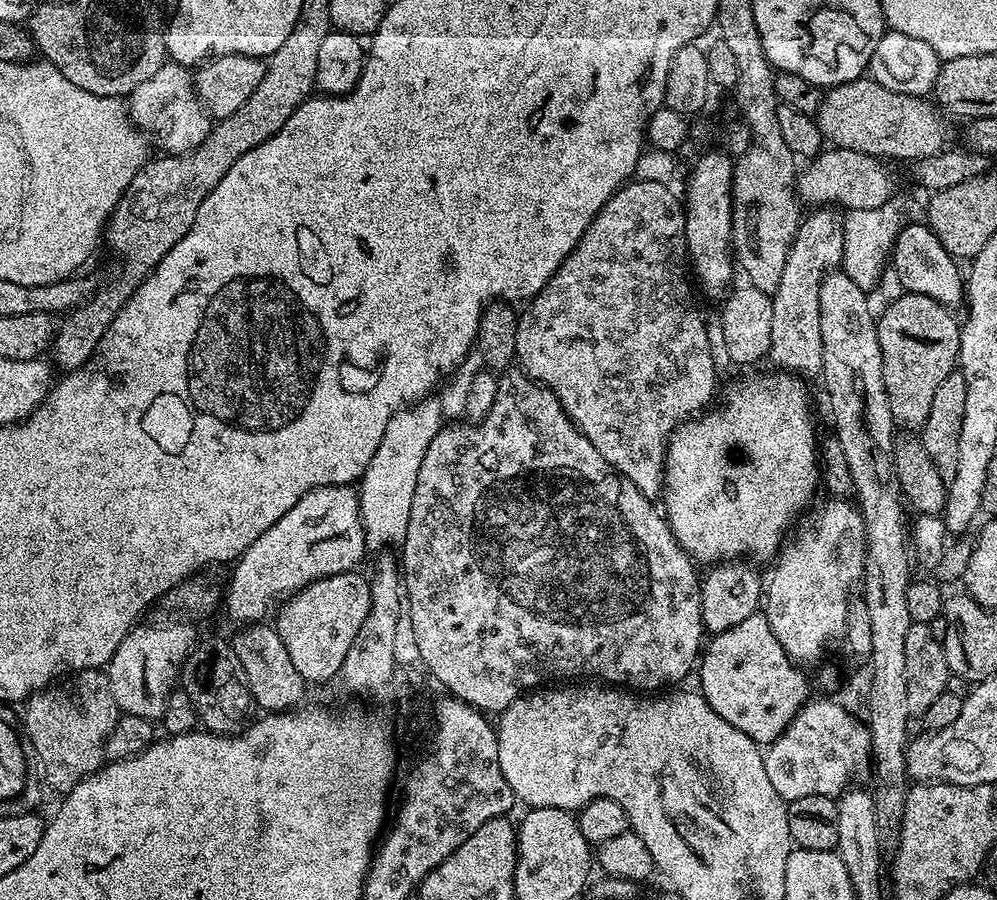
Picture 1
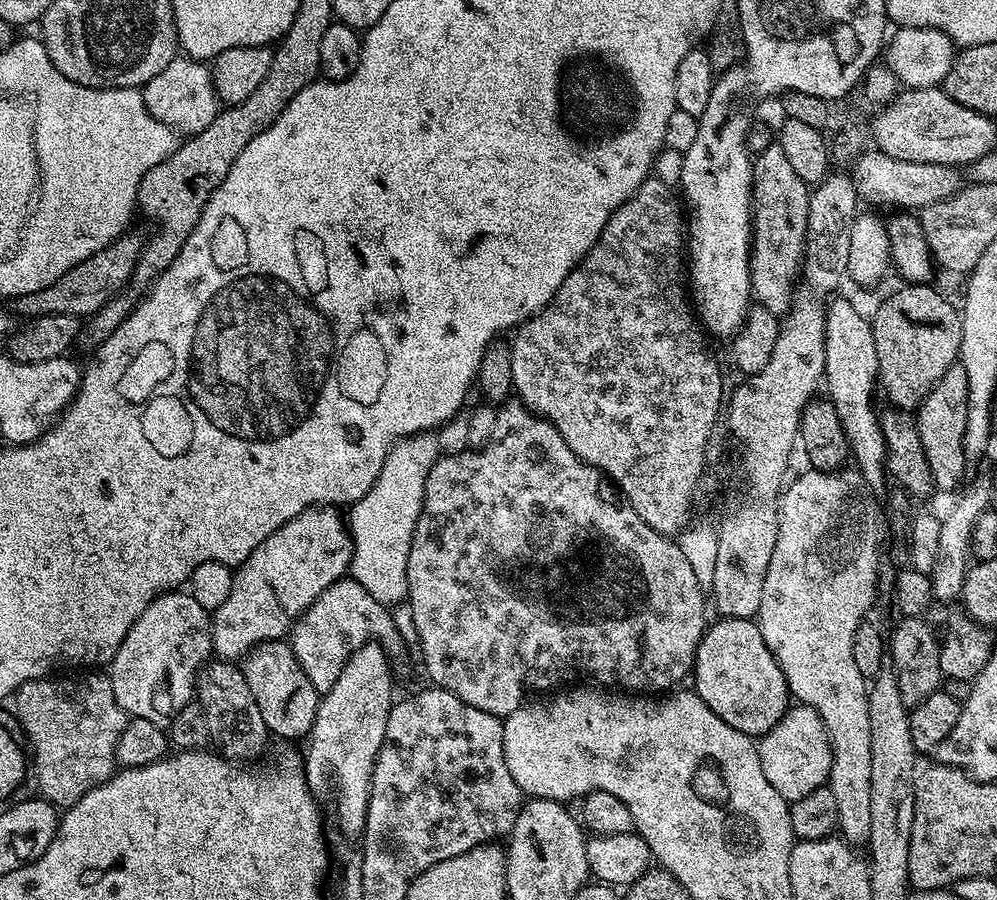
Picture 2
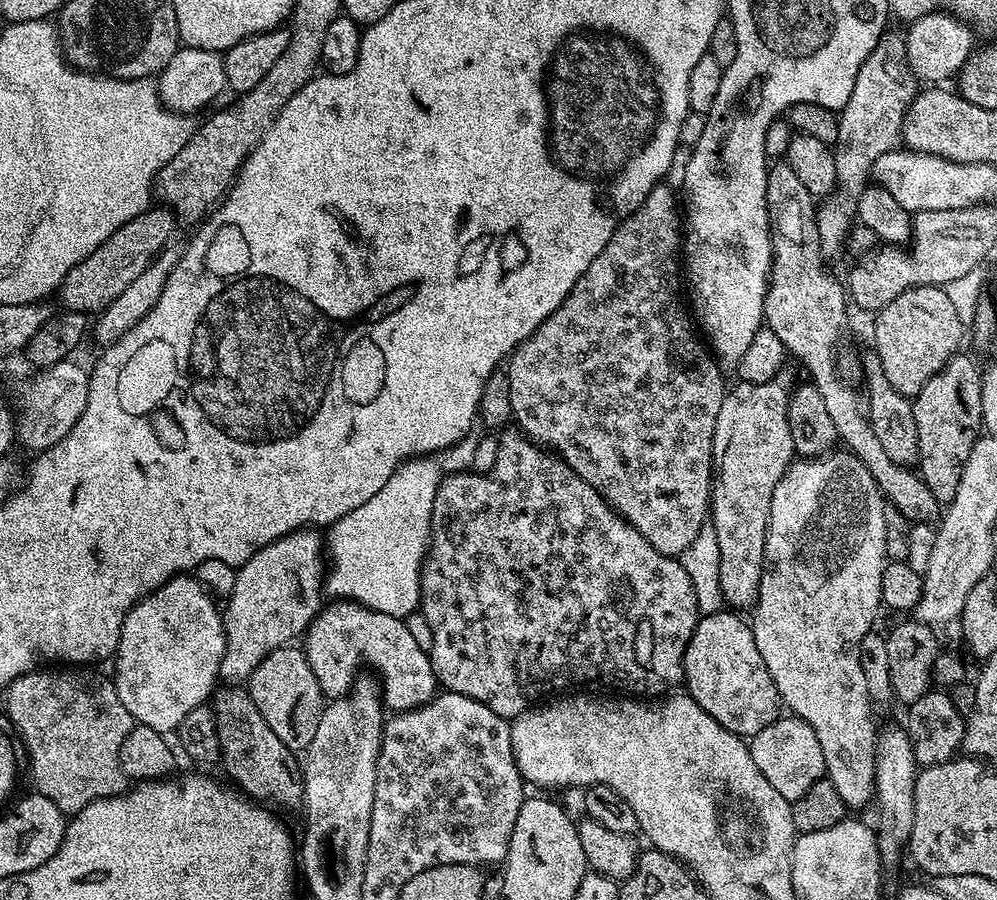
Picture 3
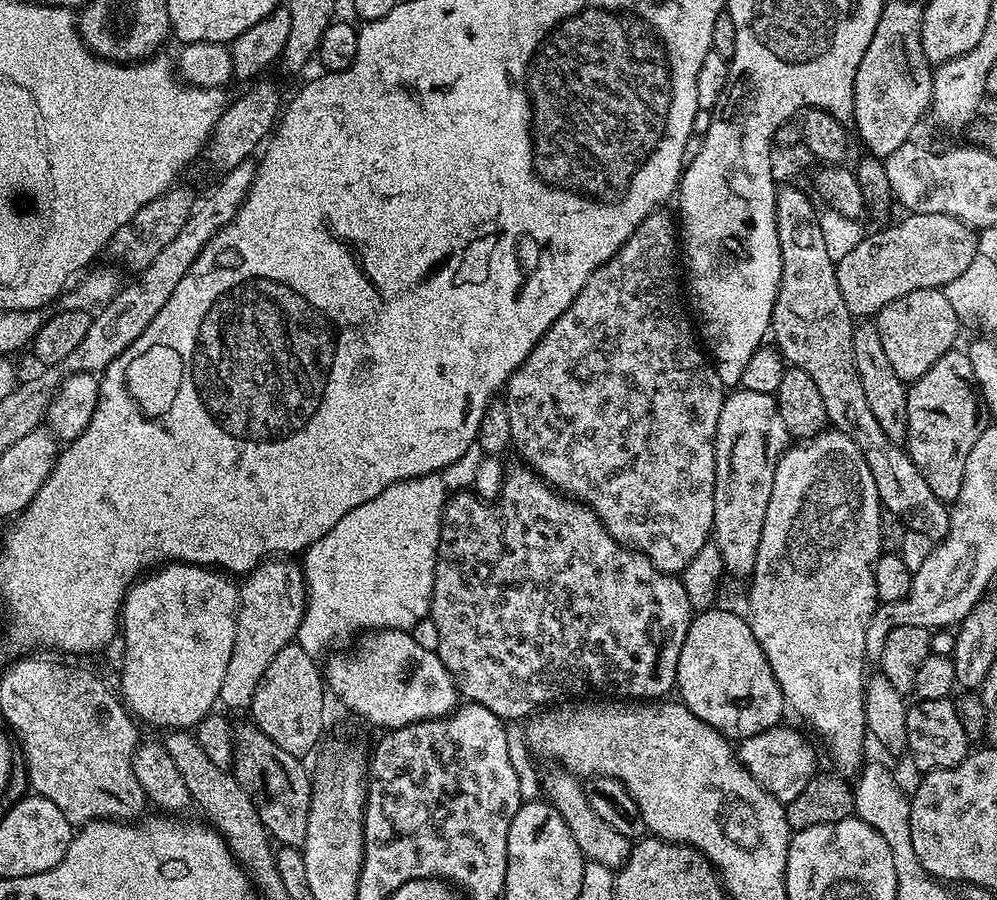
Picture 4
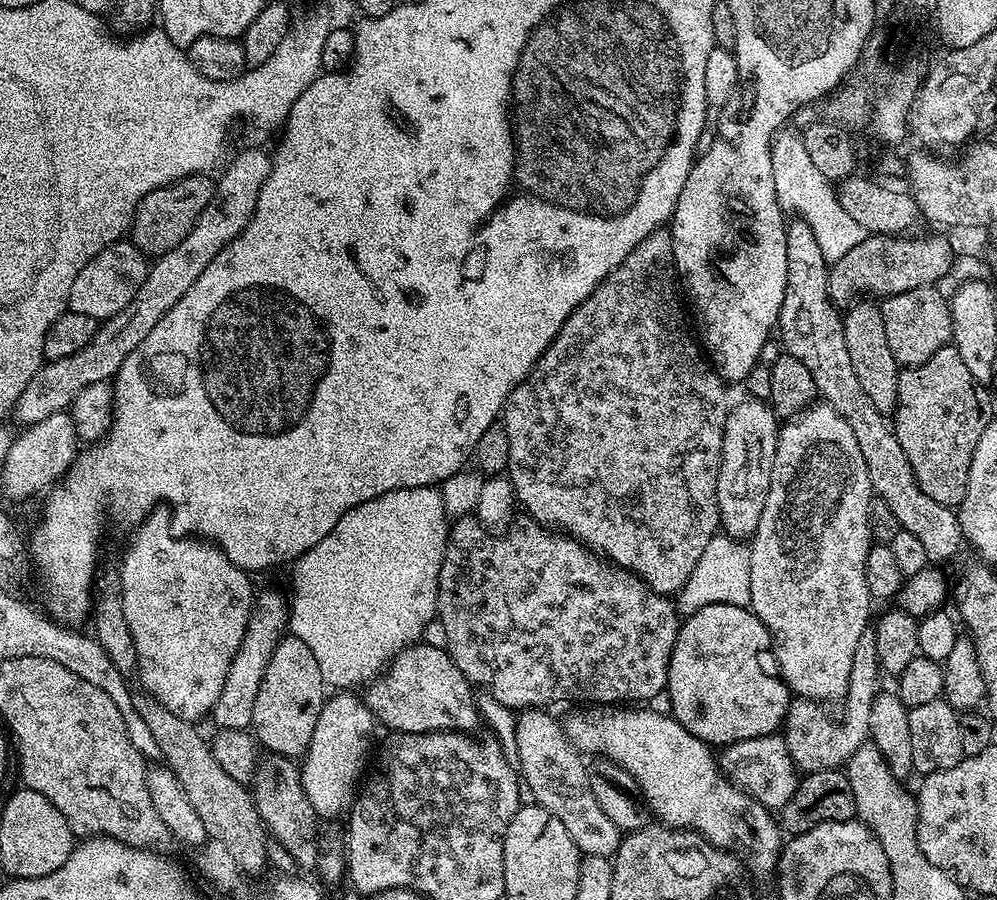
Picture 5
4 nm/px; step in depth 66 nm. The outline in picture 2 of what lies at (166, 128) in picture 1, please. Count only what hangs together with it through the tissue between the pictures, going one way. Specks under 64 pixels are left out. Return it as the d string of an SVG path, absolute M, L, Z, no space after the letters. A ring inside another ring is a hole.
M184 54L177 55L176 59L170 62L170 66L166 66L162 74L158 74L158 78L144 85L142 91L153 118L163 124L169 124L180 134L204 132L218 114L216 85L209 65L203 60L193 60Z

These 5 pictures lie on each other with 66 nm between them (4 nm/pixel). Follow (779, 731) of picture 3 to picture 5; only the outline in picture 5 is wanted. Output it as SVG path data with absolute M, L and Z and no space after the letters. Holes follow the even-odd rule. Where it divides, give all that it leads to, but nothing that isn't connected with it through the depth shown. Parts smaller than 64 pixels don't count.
M780 734L746 738L742 742L727 745L719 753L718 763L723 775L727 776L733 784L737 784L743 792L762 802L762 806L766 806L769 810L784 808L801 781L798 767L791 758L783 735Z

